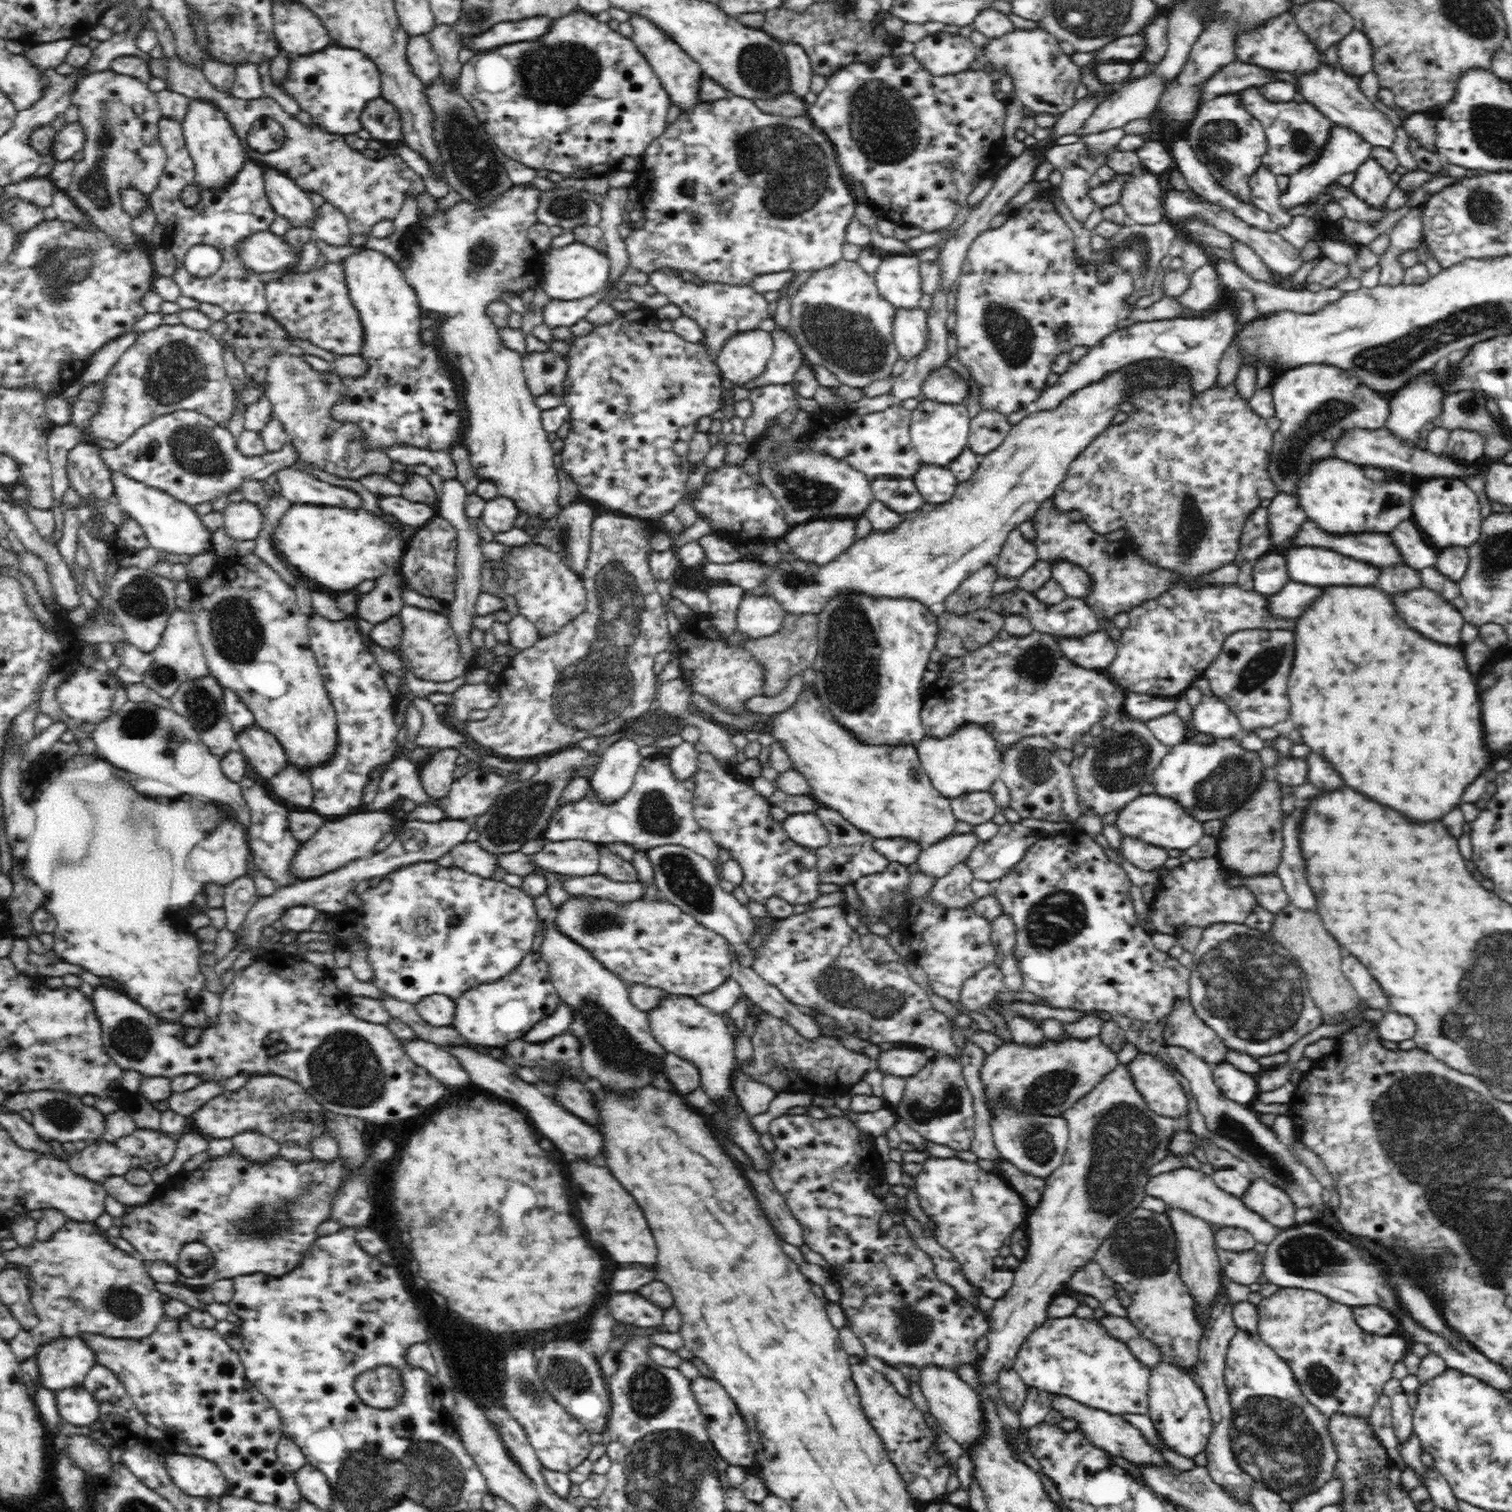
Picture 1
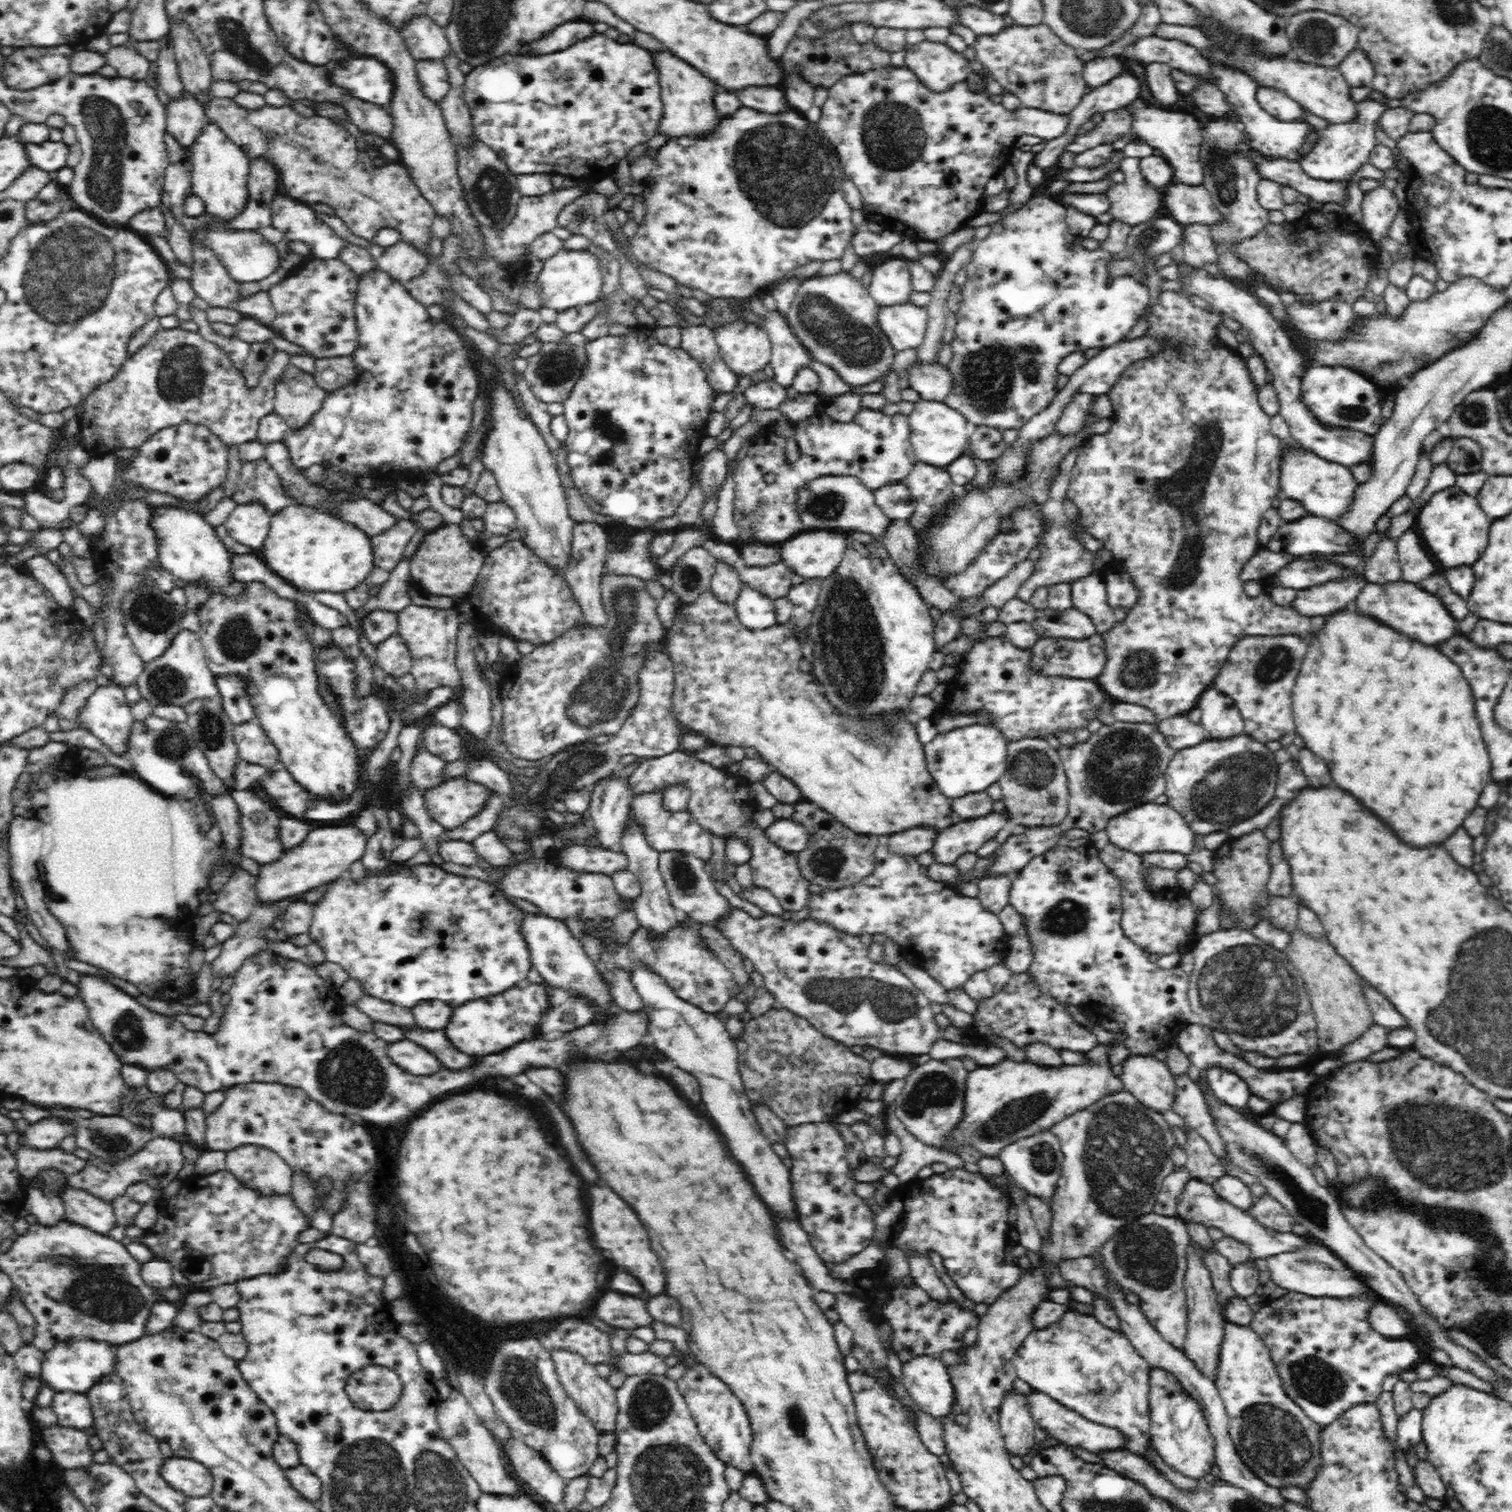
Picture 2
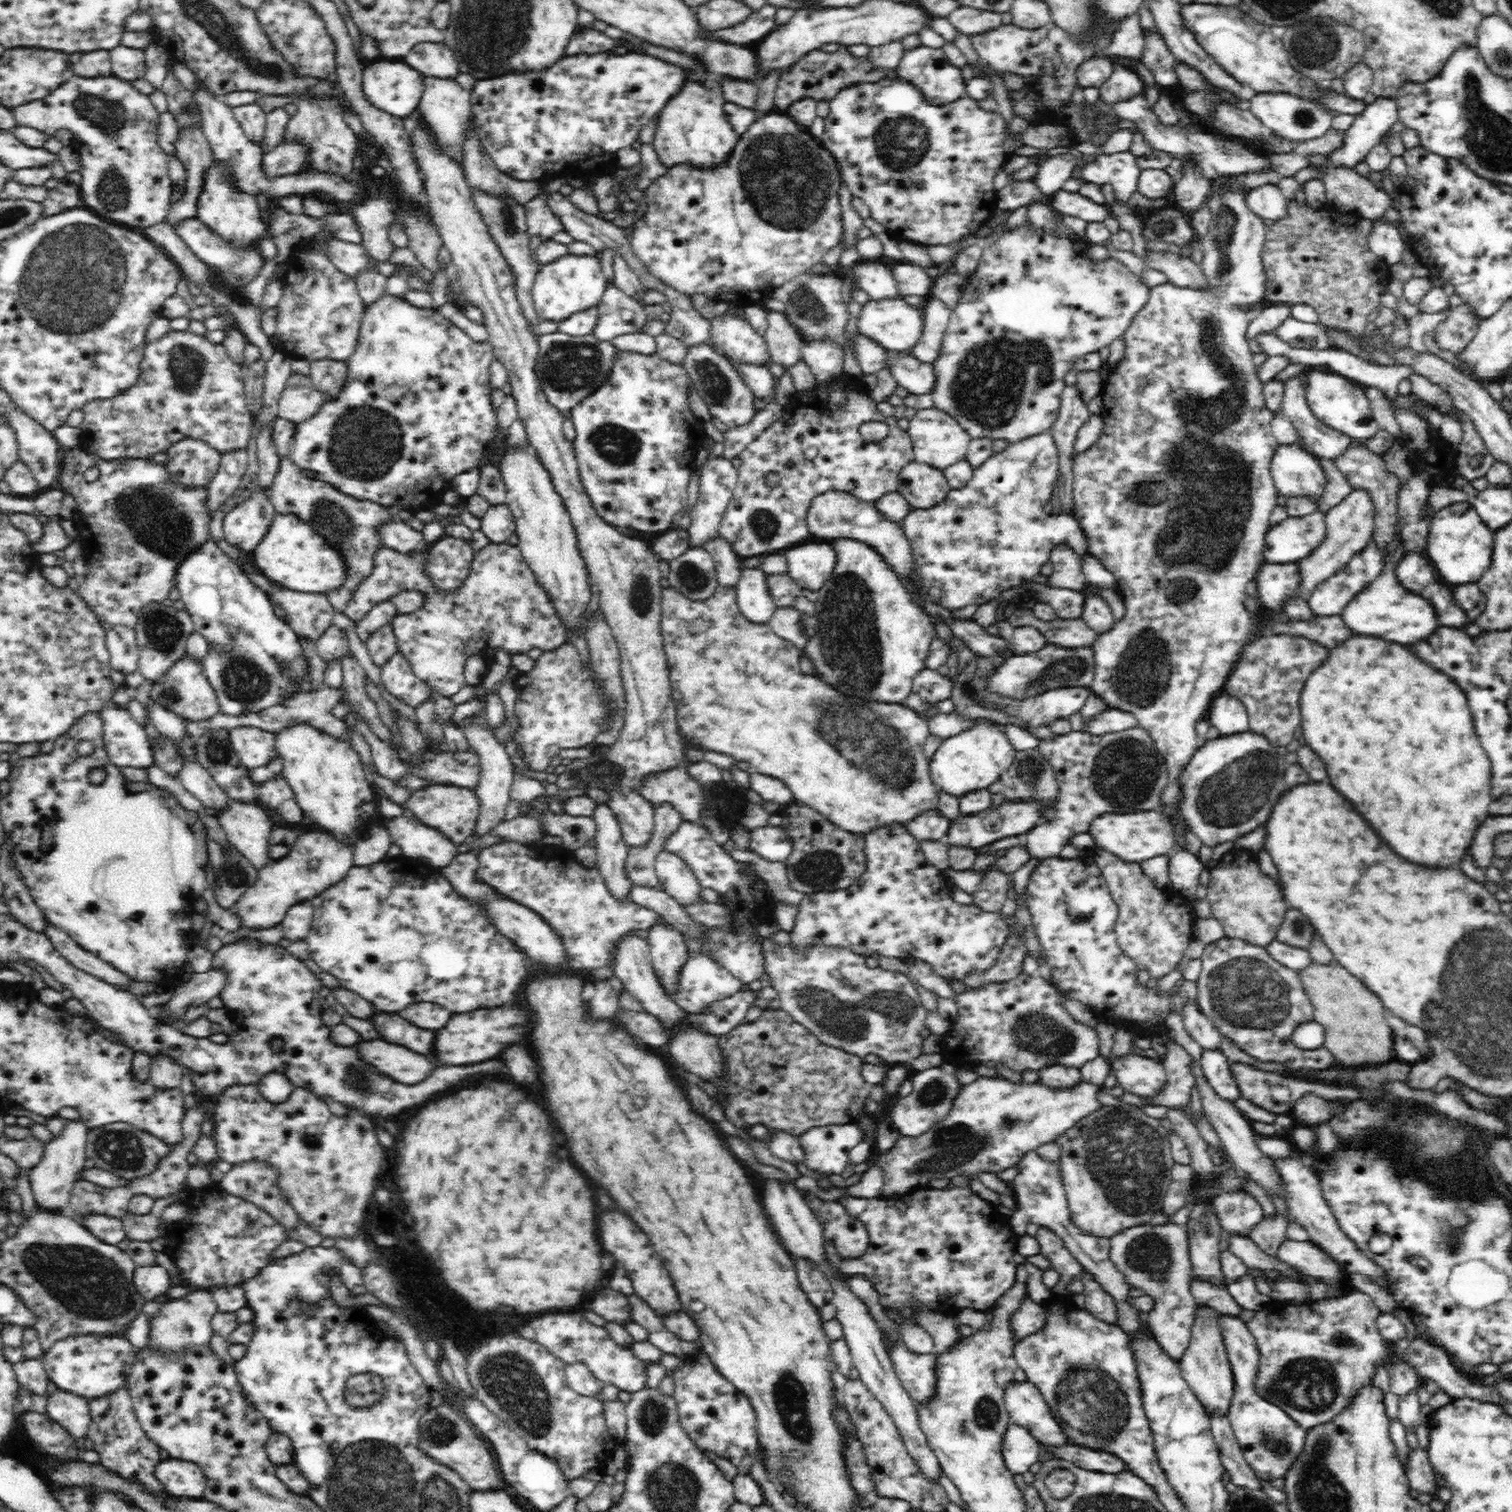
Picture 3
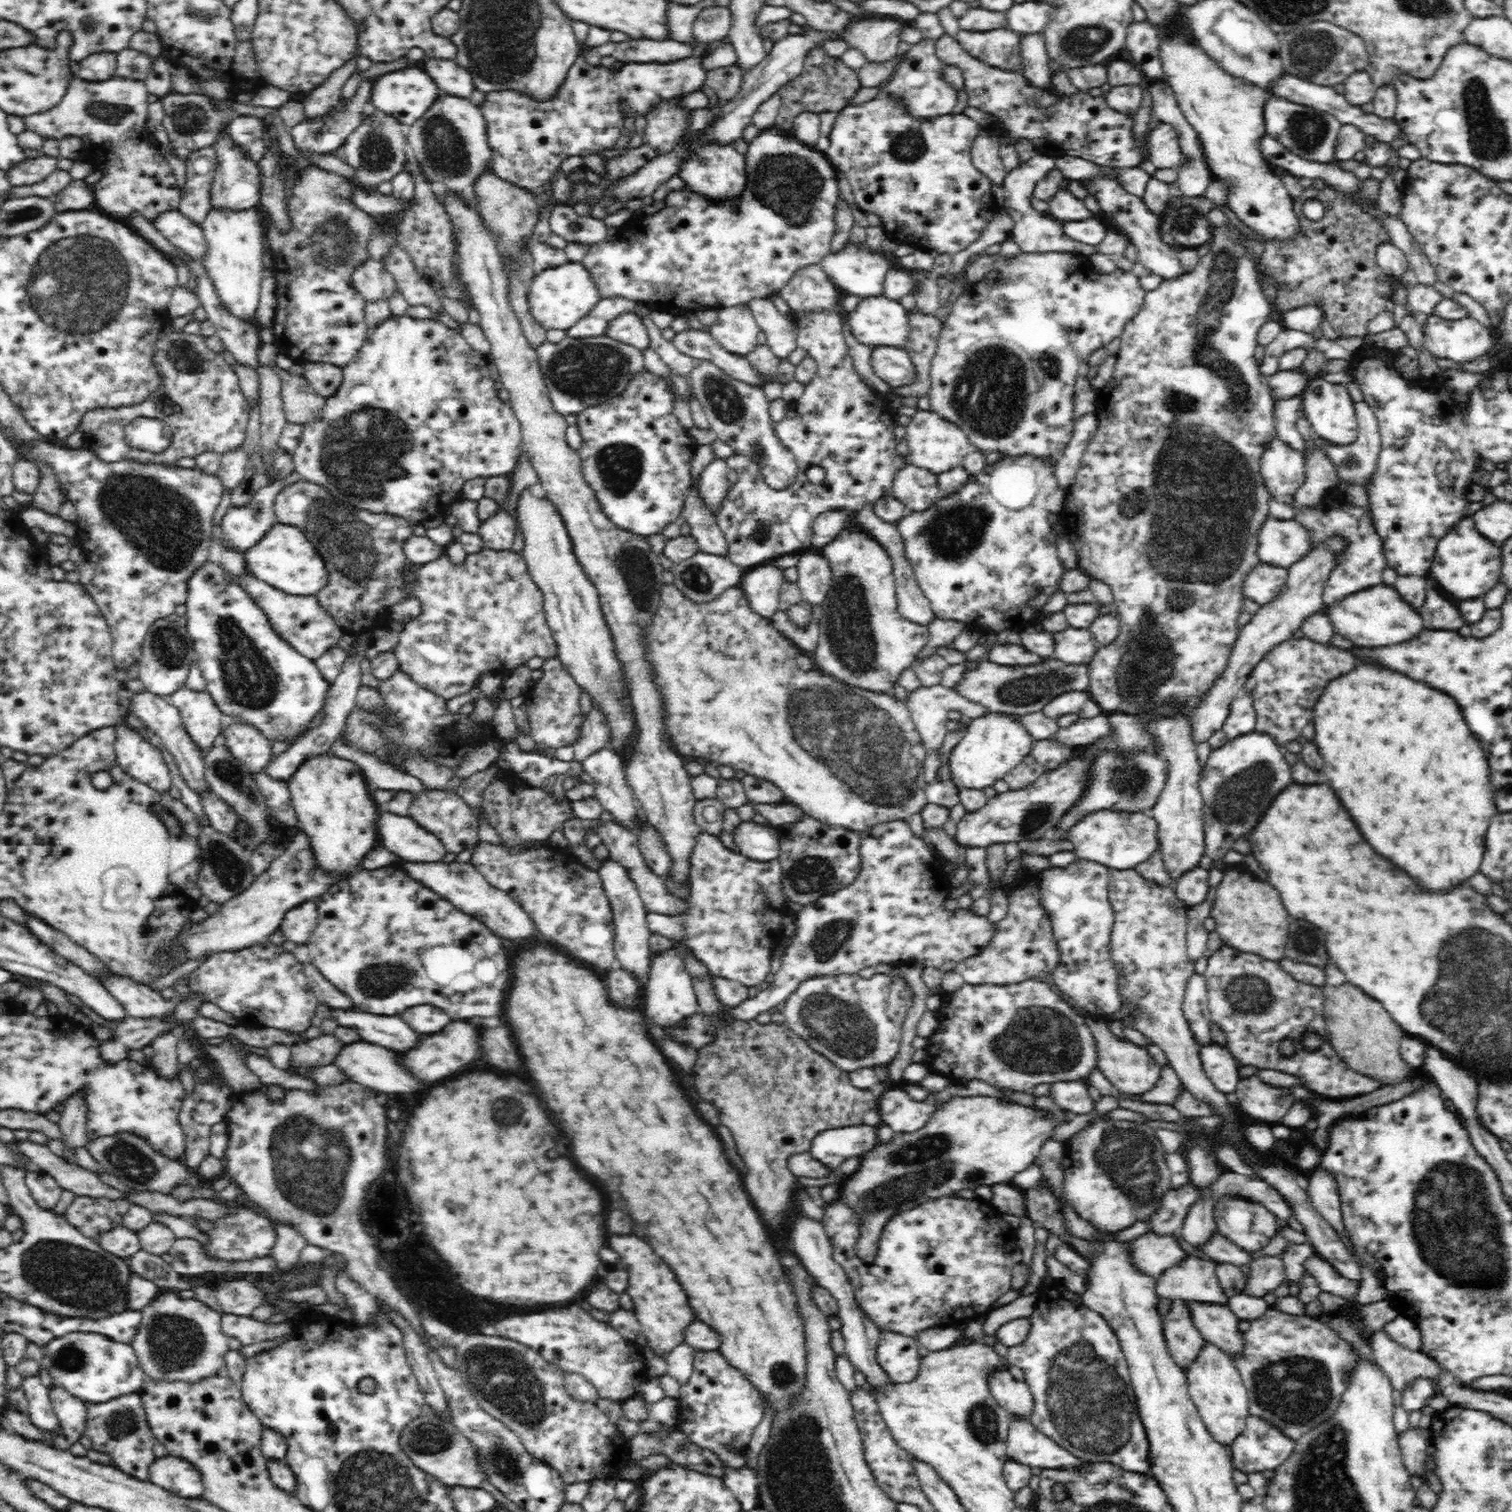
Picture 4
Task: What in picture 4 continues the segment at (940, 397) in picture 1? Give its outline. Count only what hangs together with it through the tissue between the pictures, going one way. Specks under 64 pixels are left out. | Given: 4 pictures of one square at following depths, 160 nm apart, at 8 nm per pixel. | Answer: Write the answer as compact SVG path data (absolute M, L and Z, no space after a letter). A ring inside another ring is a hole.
M894 346L873 347L872 368L890 388L908 386L918 380L918 371L910 355Z

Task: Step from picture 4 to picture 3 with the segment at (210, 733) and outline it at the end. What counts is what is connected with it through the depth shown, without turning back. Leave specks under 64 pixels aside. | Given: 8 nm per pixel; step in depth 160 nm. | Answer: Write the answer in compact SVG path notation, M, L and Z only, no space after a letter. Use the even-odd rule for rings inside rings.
M190 652L183 654L182 658L172 663L155 681L150 682L148 696L155 704L163 706L182 719L198 721L222 712L216 691L206 676L204 663L198 662Z

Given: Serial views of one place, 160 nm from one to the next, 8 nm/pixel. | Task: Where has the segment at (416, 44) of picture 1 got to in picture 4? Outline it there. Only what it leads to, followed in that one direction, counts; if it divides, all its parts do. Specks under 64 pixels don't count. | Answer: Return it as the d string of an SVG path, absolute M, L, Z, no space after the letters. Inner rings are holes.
M439 90L438 98L414 124L405 126L407 156L413 155L421 162L422 171L430 184L442 182L450 190L469 188L480 172L492 168L490 150L486 142L485 120L478 107L469 98L444 94Z

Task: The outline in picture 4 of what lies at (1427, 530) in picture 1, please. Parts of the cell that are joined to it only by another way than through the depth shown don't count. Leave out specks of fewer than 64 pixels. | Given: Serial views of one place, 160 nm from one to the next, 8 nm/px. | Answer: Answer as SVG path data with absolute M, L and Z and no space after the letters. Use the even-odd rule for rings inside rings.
M1471 515L1460 518L1438 540L1433 561L1431 562L1432 583L1438 588L1448 590L1446 594L1454 594L1456 600L1484 596L1486 592L1499 583L1501 570L1500 548L1490 538L1477 530Z

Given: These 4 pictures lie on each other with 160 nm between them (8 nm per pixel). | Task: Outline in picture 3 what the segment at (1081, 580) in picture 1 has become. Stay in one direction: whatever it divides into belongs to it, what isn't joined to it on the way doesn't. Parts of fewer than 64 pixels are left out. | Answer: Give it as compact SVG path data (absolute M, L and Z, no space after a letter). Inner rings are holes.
M1090 586L1083 594L1081 617L1086 624L1097 633L1103 633L1114 626L1112 610L1100 590Z

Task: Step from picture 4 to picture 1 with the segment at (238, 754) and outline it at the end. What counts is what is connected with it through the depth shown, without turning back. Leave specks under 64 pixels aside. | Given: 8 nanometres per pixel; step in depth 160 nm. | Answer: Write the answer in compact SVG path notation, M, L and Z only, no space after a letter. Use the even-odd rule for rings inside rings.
M256 725L237 733L236 747L252 764L251 768L264 778L270 779L290 766L288 755L278 738Z

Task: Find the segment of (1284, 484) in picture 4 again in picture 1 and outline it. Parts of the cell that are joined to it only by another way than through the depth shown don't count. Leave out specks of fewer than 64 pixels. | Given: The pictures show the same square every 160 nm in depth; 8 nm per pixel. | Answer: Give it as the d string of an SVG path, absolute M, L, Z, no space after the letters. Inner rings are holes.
M1338 457L1314 462L1298 486L1298 500L1305 514L1322 533L1331 537L1361 533L1390 533L1400 522L1413 519L1413 487L1395 481L1366 477L1363 466Z

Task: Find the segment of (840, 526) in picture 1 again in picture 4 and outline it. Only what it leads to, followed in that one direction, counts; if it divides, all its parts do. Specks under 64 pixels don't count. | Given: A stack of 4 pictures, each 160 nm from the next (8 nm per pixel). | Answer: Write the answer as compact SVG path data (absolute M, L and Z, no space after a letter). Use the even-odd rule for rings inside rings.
M820 552L797 553L796 573L798 573L797 586L804 600L812 605L818 605L826 596L830 582L833 581L830 561Z

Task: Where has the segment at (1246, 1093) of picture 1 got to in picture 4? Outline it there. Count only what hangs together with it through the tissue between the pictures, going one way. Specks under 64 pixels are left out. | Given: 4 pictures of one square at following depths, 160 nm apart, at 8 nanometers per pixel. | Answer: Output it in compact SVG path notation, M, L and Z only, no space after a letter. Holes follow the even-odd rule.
M1216 1043L1200 1047L1199 1056L1206 1076L1214 1083L1214 1086L1224 1094L1230 1094L1236 1090L1236 1084L1240 1078L1238 1062L1226 1047Z

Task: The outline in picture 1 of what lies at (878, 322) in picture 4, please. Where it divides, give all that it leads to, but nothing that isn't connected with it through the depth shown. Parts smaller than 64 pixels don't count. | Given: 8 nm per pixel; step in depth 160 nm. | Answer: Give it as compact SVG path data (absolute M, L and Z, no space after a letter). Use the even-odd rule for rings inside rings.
M898 309L894 320L893 337L900 359L912 361L928 348L930 331L926 311Z

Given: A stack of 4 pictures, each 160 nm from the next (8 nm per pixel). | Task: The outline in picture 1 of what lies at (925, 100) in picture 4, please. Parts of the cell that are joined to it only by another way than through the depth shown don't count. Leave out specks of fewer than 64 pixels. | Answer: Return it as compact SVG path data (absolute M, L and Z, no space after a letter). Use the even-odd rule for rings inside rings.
M936 32L927 35L919 42L916 42L913 52L917 60L927 69L936 75L958 74L970 68L970 64L979 57L982 50L974 45L974 42L962 34L948 34L948 32Z

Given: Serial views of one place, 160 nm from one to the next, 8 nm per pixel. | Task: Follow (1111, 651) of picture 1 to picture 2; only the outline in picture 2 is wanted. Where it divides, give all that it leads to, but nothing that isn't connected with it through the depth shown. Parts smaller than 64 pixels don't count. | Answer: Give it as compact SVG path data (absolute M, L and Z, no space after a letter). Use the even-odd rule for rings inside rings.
M1097 632L1083 639L1046 637L1038 638L1033 646L1033 664L1047 675L1066 675L1072 678L1096 679L1108 659L1105 638Z

